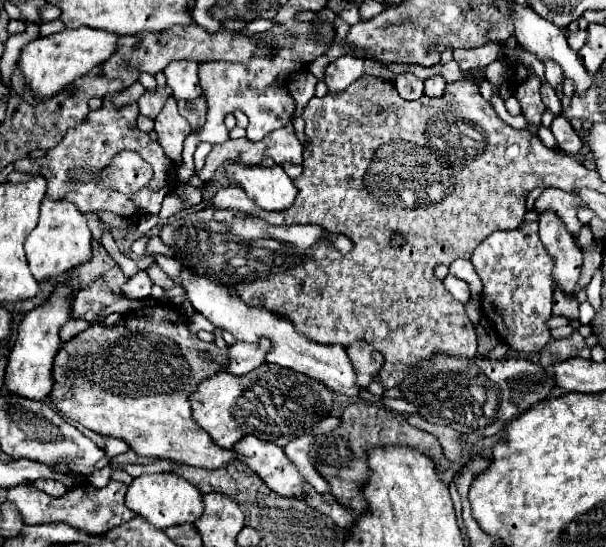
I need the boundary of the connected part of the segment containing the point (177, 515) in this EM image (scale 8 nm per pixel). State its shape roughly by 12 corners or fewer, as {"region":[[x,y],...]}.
{"region":[[141,474],[125,504],[155,528],[191,524],[203,494],[173,474]]}

